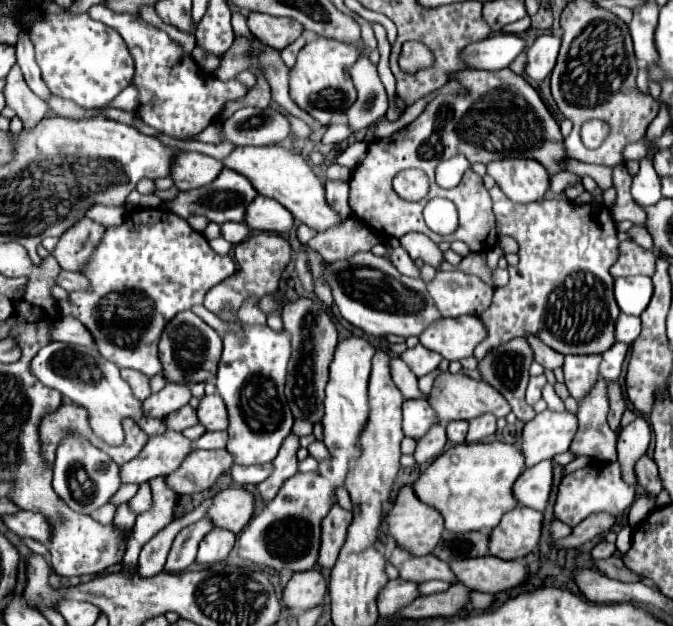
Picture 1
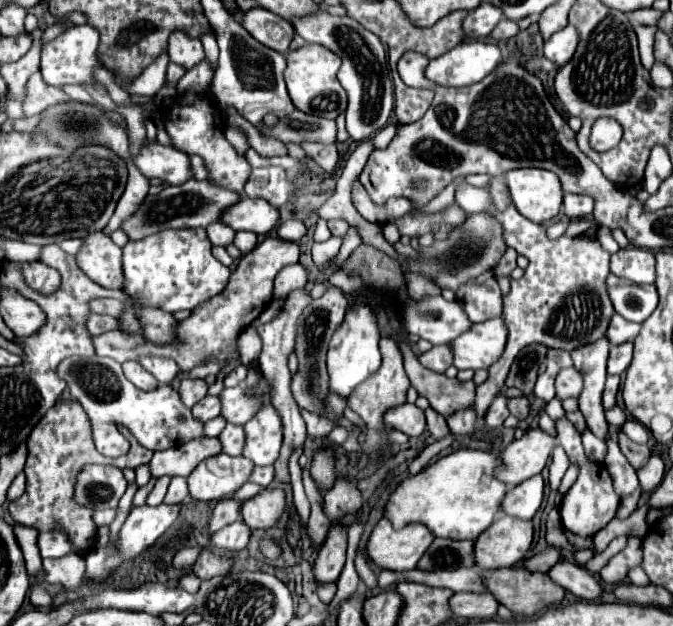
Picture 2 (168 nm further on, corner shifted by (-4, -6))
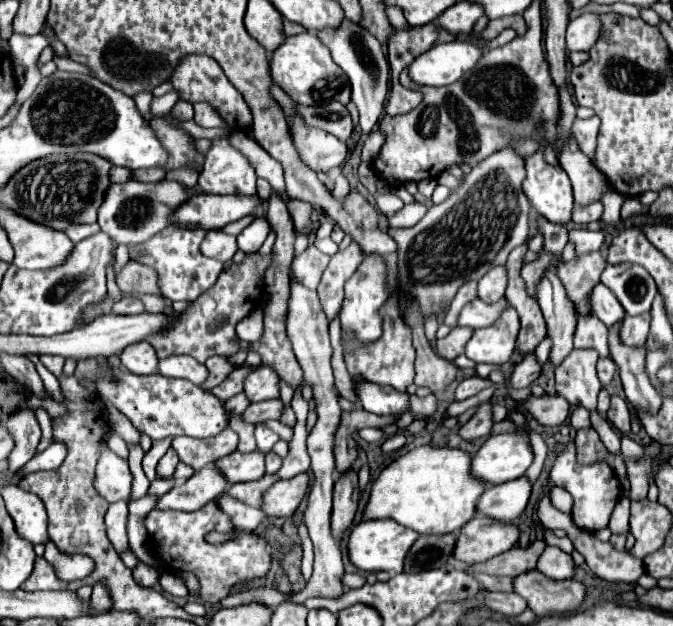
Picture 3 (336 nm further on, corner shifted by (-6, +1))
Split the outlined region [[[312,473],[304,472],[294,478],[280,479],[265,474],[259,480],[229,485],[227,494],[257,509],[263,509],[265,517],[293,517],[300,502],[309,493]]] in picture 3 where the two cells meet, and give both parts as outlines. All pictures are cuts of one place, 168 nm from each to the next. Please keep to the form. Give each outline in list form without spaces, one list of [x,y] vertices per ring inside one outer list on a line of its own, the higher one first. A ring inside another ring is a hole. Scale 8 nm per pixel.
[[[308,472],[275,482],[264,494],[262,509],[265,517],[293,517],[302,499],[307,497],[311,483],[312,473]]]
[[[265,474],[259,480],[229,485],[227,494],[240,499],[241,502],[248,504],[248,506],[262,509],[265,492],[280,480],[277,475]]]

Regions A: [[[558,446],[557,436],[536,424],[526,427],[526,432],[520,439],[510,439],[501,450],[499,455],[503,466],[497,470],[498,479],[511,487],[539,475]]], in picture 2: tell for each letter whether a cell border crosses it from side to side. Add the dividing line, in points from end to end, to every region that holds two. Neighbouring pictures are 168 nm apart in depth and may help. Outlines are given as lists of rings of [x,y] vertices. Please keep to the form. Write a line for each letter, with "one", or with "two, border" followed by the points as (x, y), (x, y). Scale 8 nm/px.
A: one

